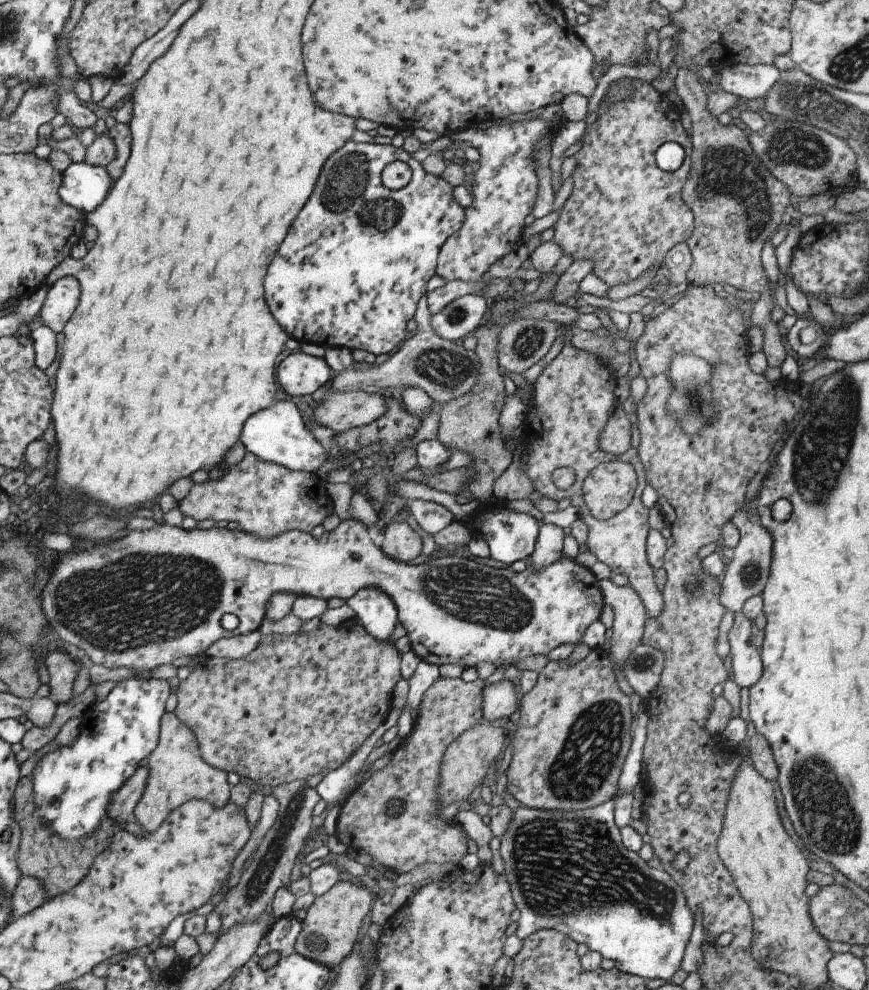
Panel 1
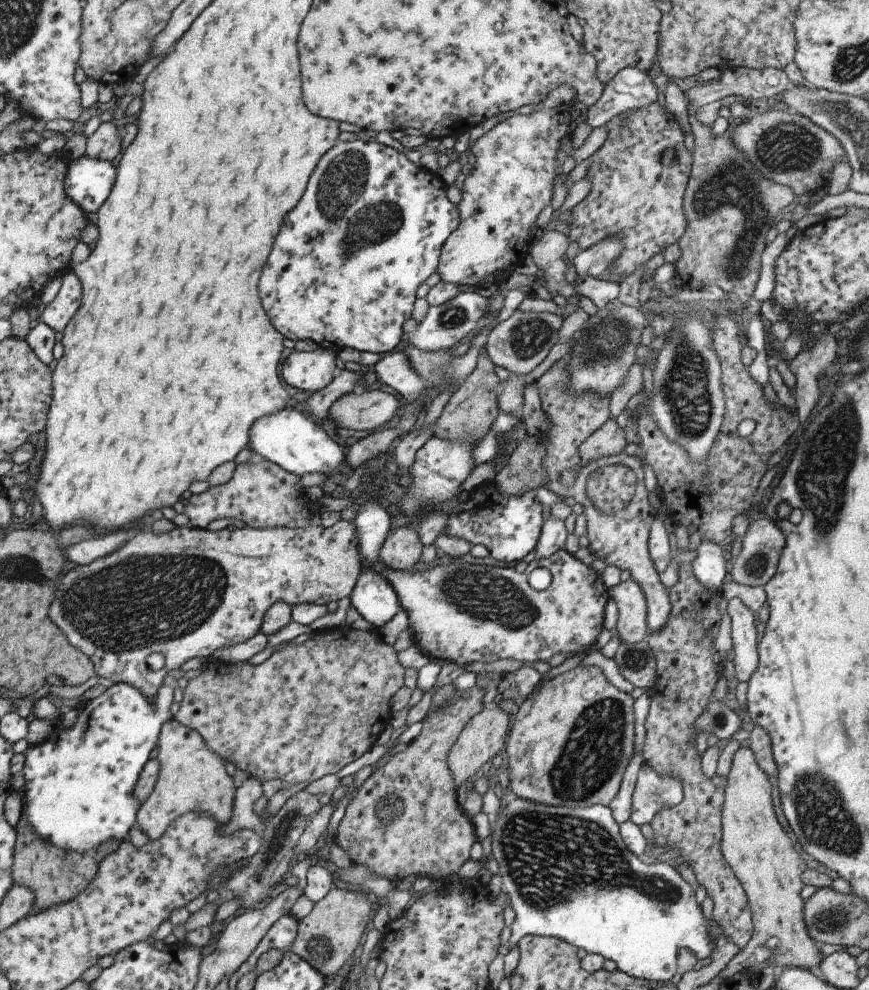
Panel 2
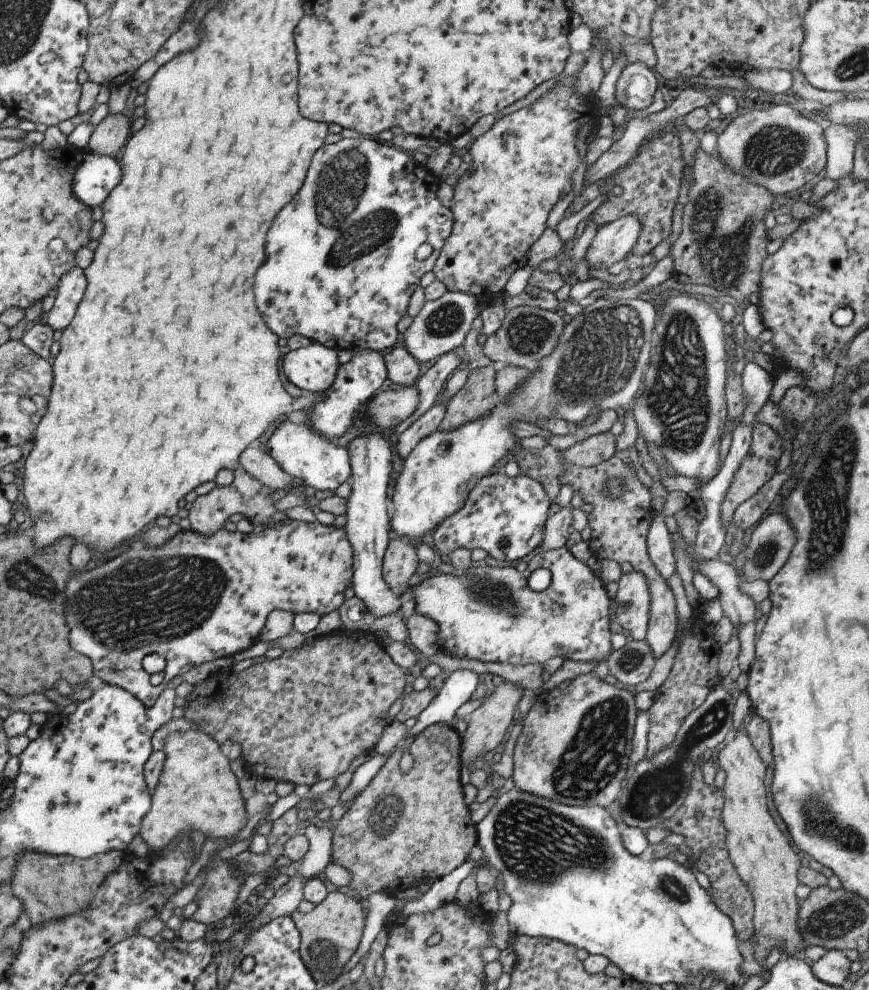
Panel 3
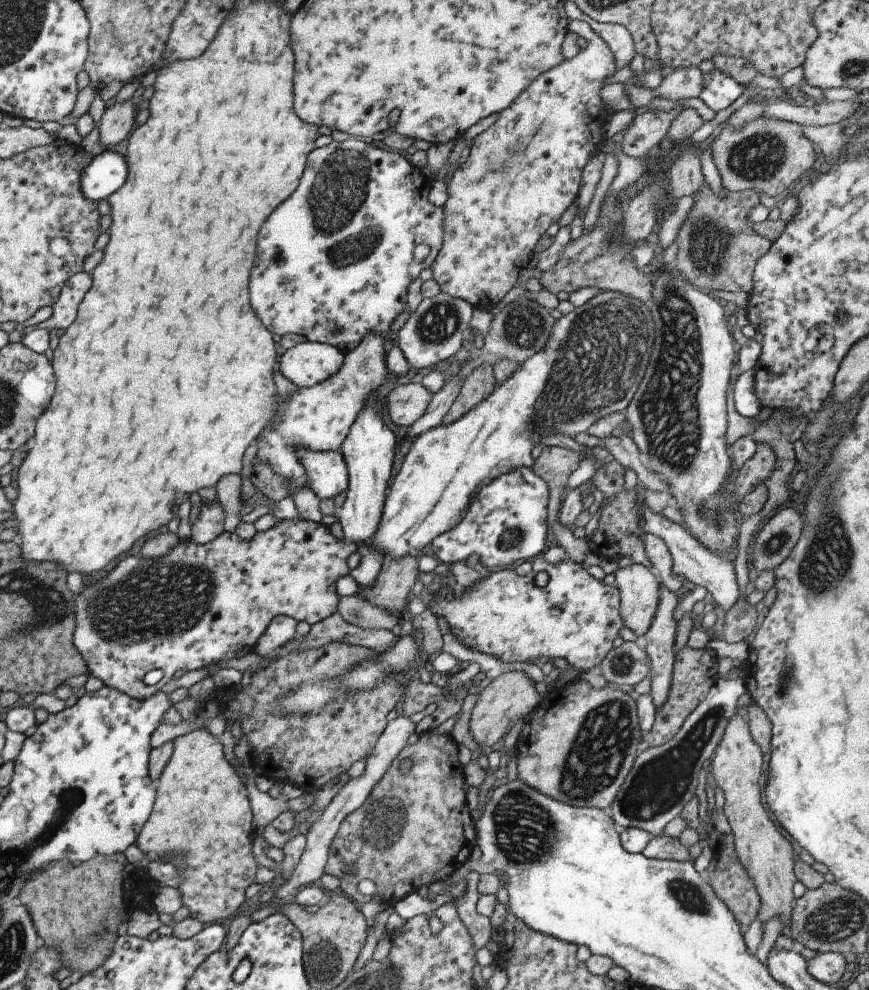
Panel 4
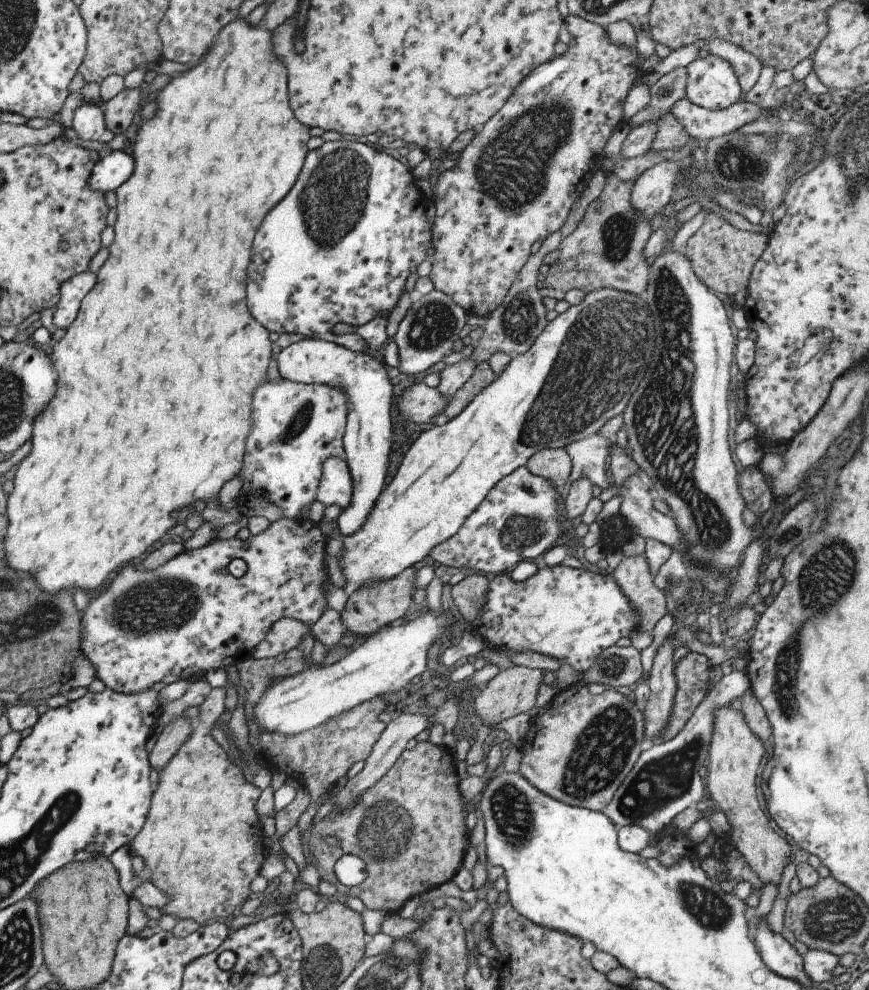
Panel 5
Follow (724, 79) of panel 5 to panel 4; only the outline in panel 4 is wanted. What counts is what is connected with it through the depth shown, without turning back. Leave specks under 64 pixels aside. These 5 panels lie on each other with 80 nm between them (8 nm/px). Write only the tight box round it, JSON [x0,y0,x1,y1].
[697,68,742,113]

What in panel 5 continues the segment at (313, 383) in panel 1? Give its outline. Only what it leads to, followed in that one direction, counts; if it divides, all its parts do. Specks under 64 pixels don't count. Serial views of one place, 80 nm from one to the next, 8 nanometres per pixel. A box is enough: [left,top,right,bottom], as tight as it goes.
[276,338,394,537]

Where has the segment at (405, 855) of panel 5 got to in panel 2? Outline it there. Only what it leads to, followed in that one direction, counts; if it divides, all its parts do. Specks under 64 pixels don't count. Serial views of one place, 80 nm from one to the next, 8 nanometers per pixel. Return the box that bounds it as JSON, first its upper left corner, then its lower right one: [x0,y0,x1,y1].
[333,685,486,884]

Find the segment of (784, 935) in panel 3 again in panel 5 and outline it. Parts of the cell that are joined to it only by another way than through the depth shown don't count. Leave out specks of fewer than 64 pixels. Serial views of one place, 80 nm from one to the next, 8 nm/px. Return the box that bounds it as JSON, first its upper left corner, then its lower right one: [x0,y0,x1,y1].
[705,707,791,886]

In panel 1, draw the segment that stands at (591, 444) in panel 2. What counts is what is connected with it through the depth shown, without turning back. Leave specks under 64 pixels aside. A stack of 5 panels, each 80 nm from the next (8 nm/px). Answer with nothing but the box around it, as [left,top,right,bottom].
[598,407,631,457]

